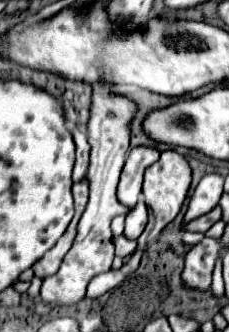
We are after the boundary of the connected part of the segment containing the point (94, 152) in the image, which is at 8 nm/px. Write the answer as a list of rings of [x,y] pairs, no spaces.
[[[97,81],[93,85],[89,123],[87,123],[87,141],[91,145],[91,165],[87,173],[89,191],[91,191],[89,203],[77,225],[77,237],[73,241],[73,247],[65,255],[59,271],[43,279],[43,287],[41,287],[43,303],[75,305],[85,297],[85,287],[97,273],[111,271],[115,249],[113,249],[113,241],[109,239],[109,231],[111,231],[109,225],[115,215],[129,213],[127,207],[123,207],[117,201],[115,191],[117,191],[119,175],[125,163],[125,155],[131,147],[131,123],[135,115],[137,115],[137,103],[133,103],[133,99],[125,95],[115,93],[111,83]]]

